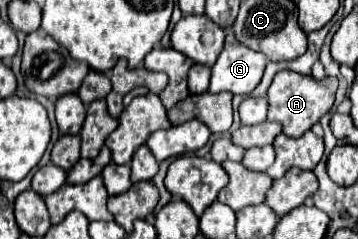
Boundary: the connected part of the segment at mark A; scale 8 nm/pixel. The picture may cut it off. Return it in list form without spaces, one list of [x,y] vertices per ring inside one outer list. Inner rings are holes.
[[[281,71],[275,75],[269,91],[267,91],[267,101],[269,101],[269,121],[277,121],[283,125],[283,133],[289,137],[301,137],[305,131],[313,127],[333,105],[335,101],[335,91],[337,91],[337,79],[335,77],[325,77],[323,81],[317,81],[307,75],[297,75],[293,71]]]

